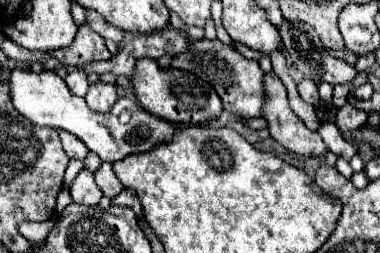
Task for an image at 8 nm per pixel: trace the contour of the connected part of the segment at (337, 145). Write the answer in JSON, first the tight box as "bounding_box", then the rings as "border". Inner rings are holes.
{"bounding_box":[319,123,359,161],"border":[[[321,123],[319,133],[321,133],[327,149],[333,151],[335,155],[343,155],[347,161],[359,151],[359,147],[355,143],[343,139],[343,135],[339,133],[339,129],[337,129],[335,123]]]}

